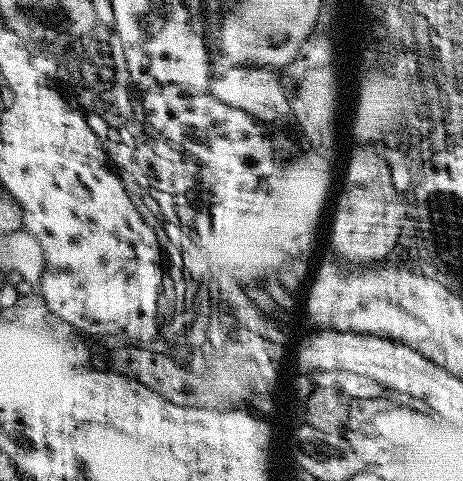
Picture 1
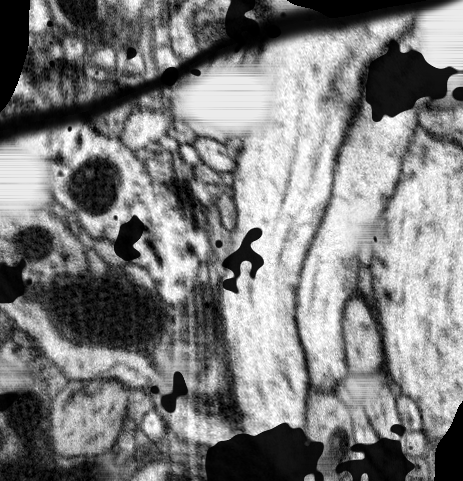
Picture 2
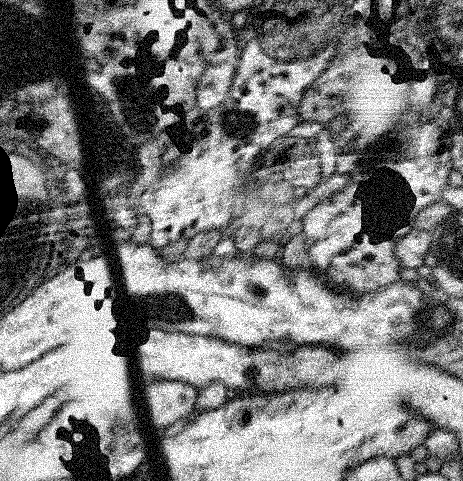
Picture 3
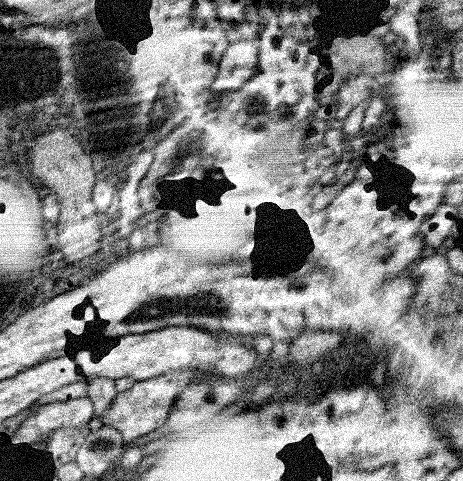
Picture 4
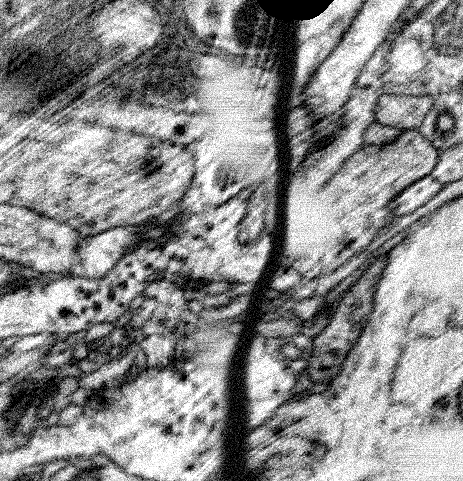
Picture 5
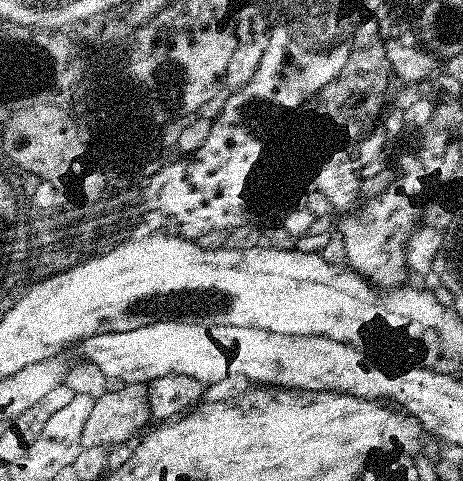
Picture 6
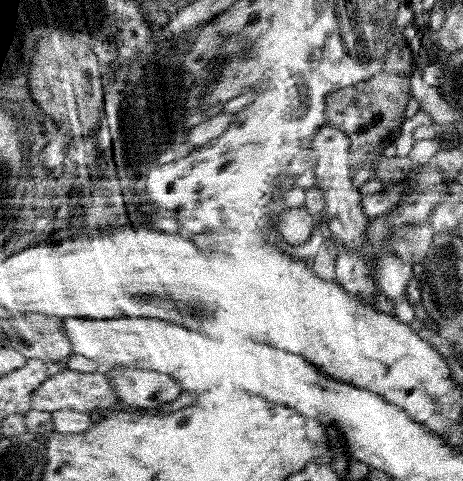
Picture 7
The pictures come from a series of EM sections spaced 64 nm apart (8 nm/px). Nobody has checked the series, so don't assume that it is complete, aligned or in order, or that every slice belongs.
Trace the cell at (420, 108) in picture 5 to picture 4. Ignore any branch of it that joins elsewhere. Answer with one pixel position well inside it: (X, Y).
(101, 390)

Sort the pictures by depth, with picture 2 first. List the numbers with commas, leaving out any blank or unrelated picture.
2, 7, 6, 3, 4, 1, 5

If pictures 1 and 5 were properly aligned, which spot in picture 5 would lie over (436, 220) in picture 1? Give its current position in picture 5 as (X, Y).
(261, 35)

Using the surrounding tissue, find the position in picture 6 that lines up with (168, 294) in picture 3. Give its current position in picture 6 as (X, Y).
(202, 289)

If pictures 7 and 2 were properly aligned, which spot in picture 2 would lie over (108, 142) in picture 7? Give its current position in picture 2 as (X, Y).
(139, 360)

